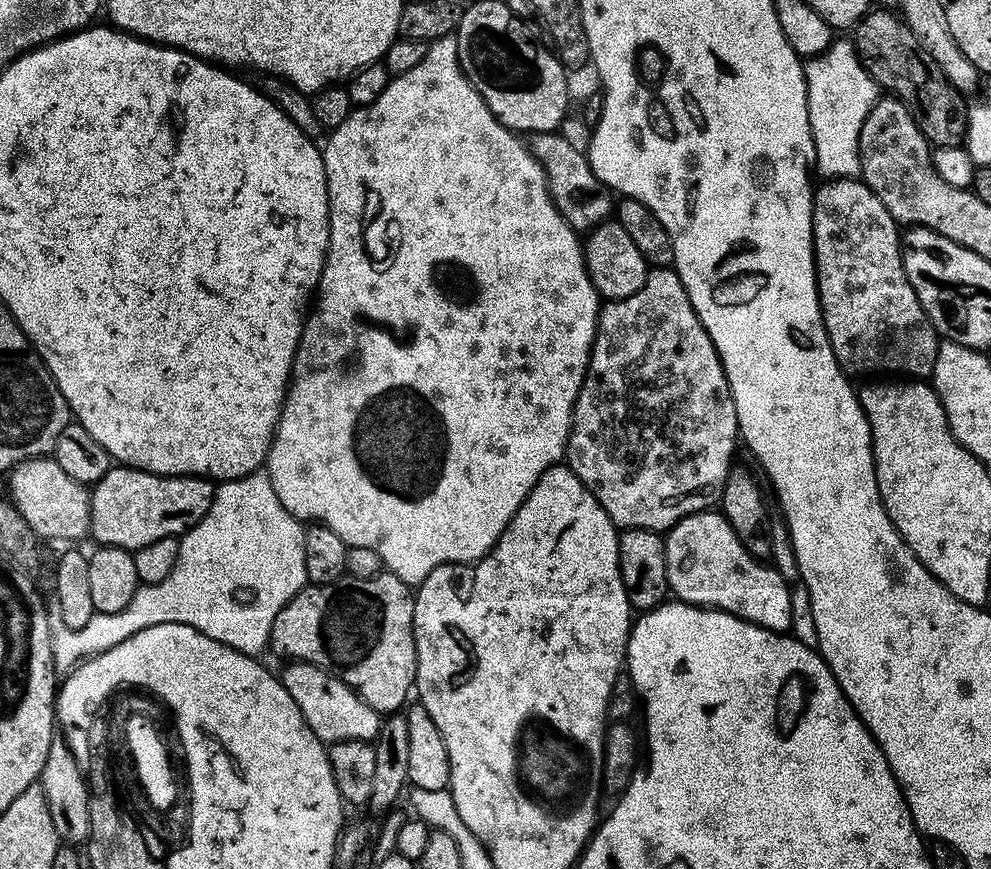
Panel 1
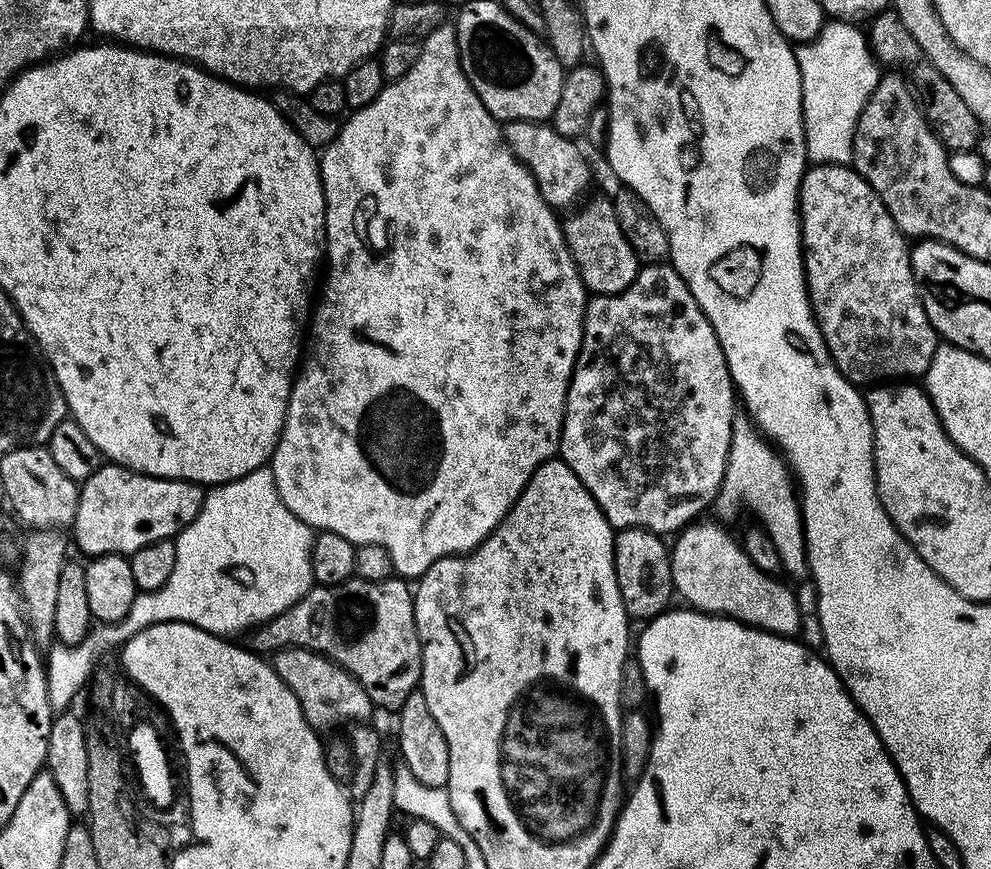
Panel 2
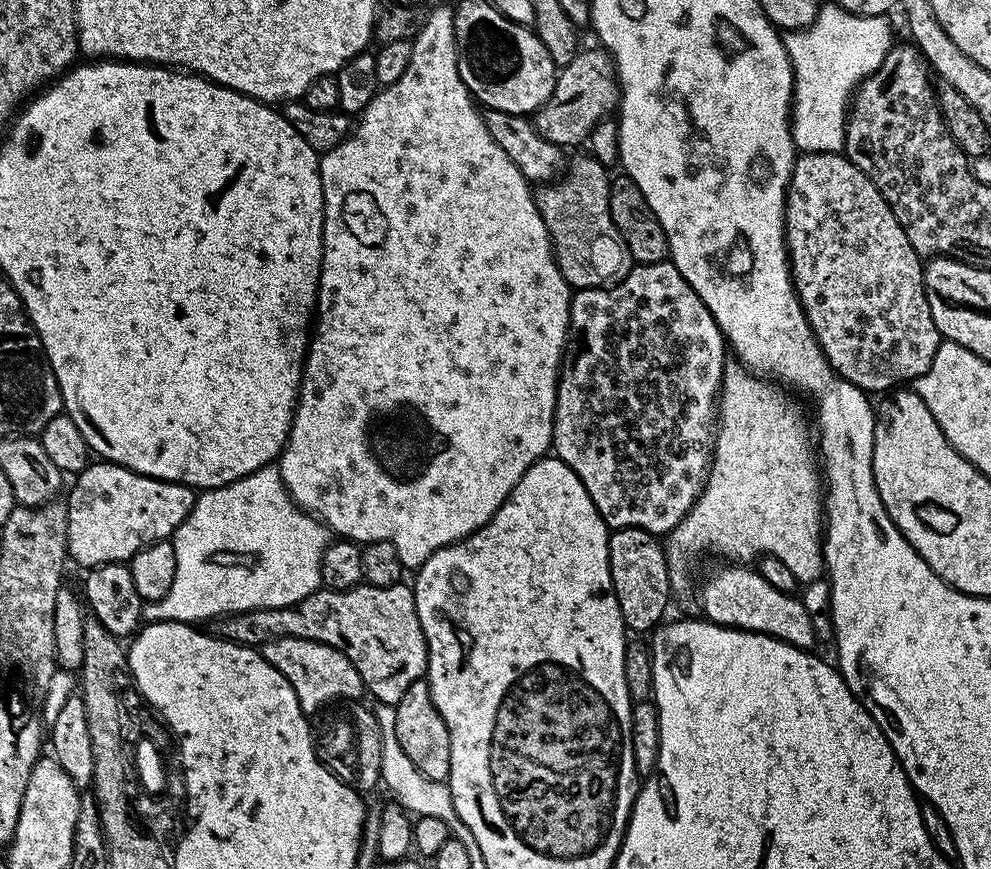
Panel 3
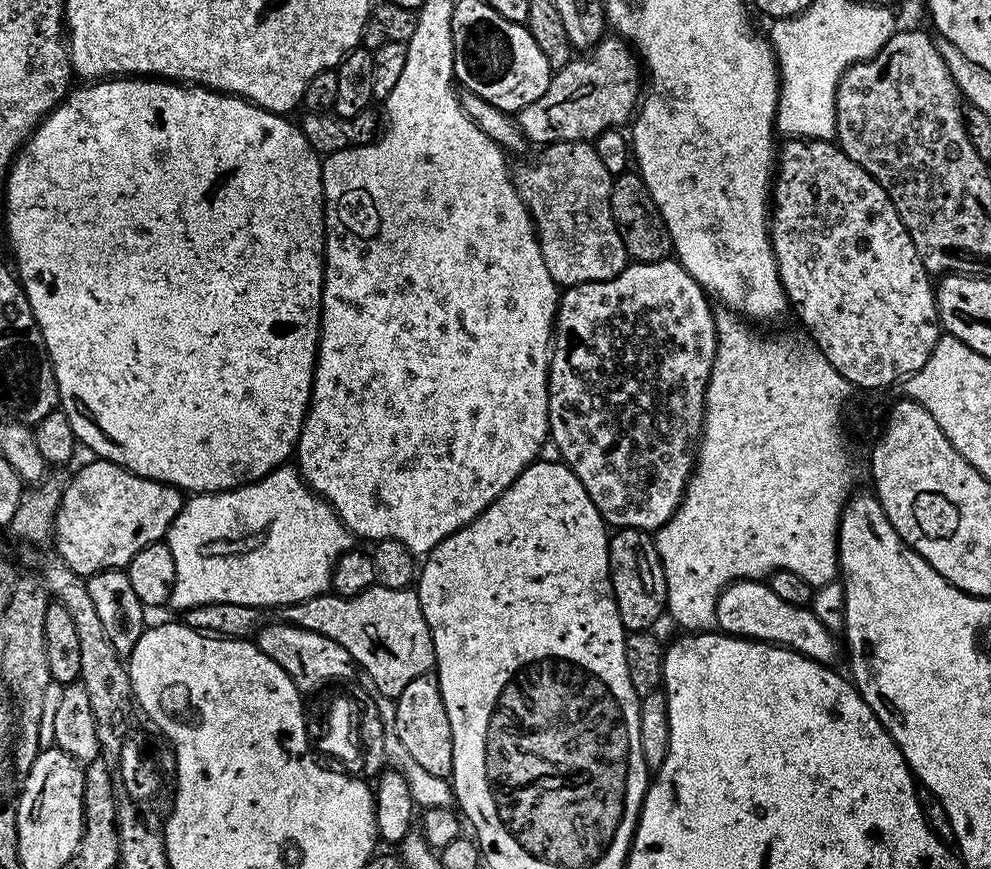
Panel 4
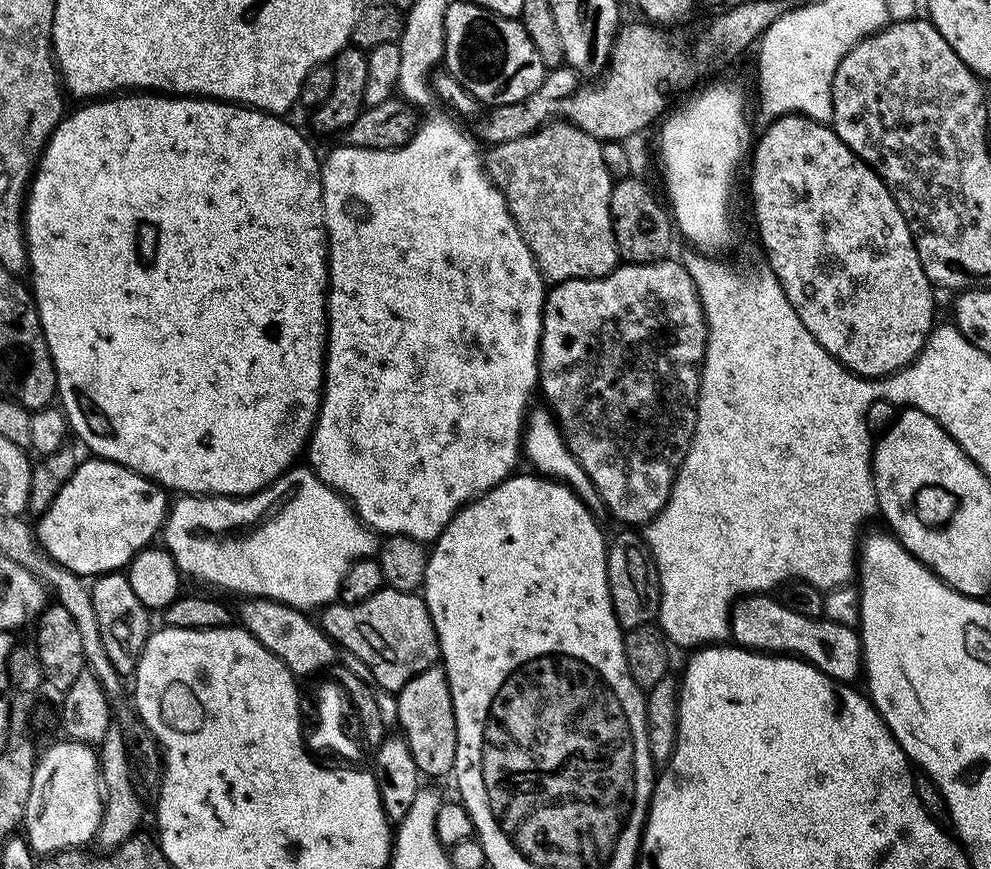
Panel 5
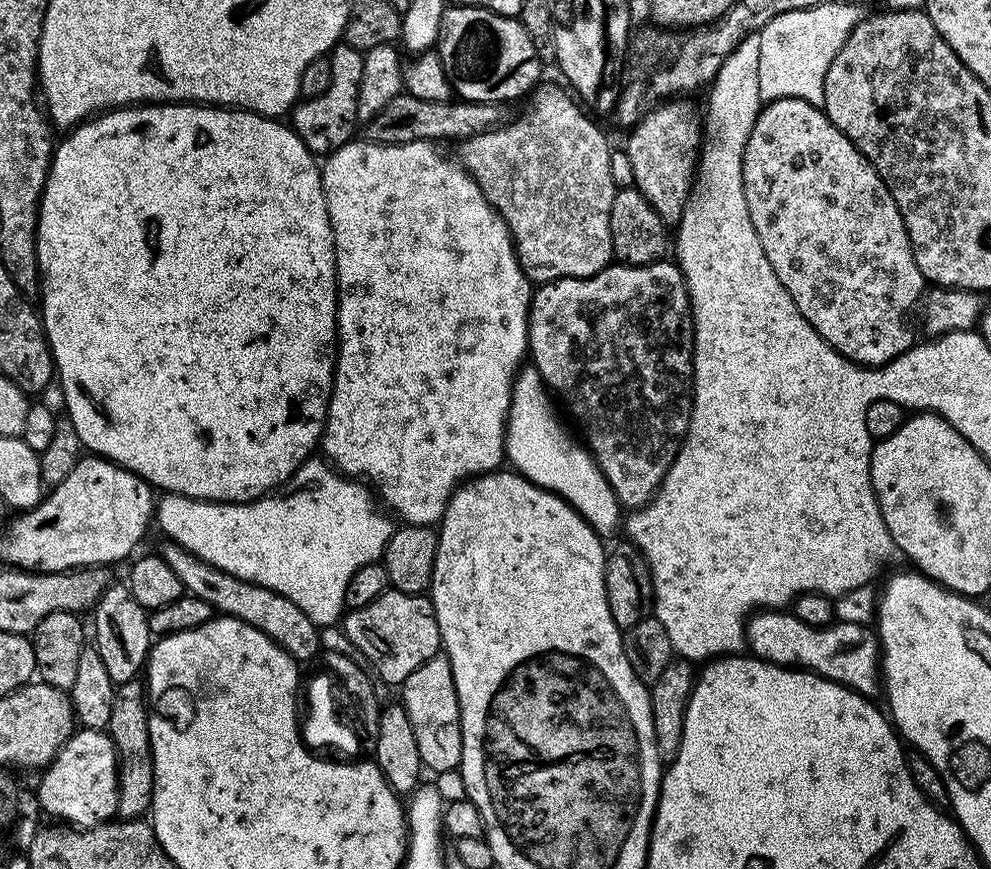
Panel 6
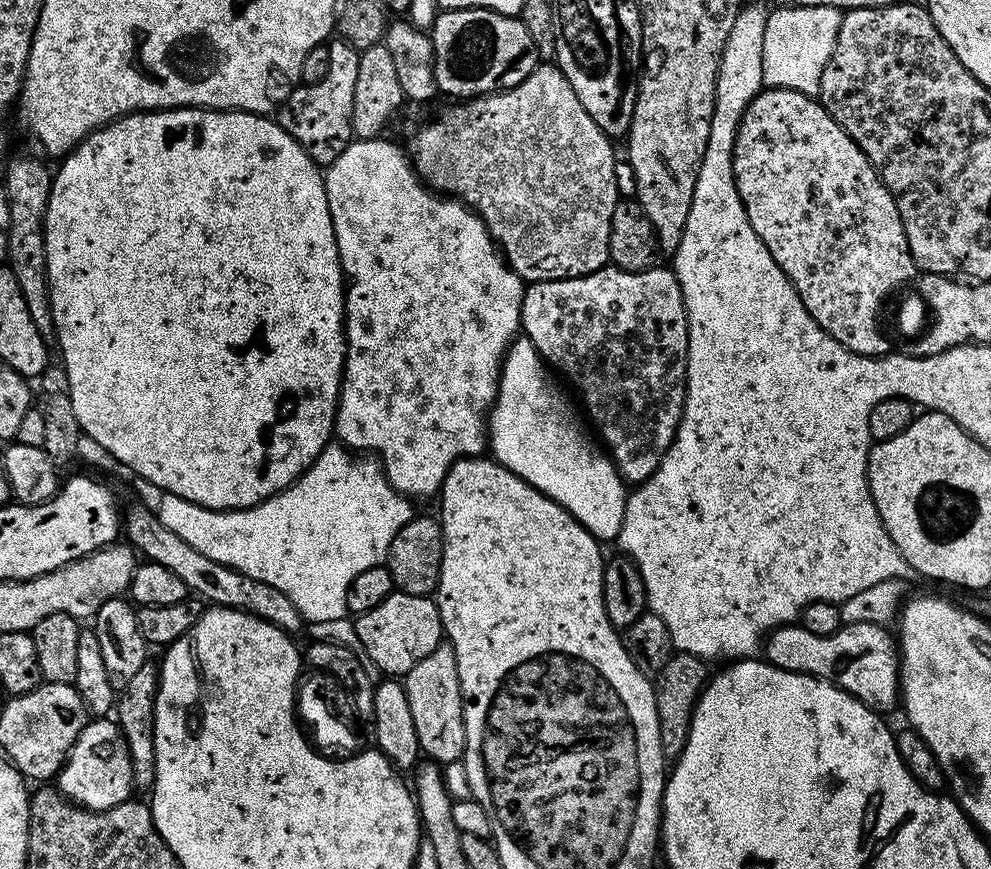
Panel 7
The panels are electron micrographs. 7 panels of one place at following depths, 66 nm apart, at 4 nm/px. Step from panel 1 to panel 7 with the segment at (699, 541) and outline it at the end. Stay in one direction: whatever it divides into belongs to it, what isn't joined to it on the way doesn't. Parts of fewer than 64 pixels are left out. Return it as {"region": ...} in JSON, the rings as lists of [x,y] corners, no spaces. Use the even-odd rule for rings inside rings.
{"region":[[[793,622],[772,629],[762,652],[767,663],[775,668],[828,680],[861,700],[867,708],[885,710],[895,704],[897,707],[900,696],[898,644],[888,631],[883,624],[844,624],[834,634],[819,636]]]}

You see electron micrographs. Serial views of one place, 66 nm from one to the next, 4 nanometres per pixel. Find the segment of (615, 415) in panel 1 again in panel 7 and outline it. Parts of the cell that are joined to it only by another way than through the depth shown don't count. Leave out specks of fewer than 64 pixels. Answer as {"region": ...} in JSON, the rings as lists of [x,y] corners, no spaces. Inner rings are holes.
{"region":[[[605,266],[594,274],[586,274],[569,280],[538,280],[525,287],[522,310],[520,311],[520,327],[523,335],[527,336],[528,341],[538,350],[538,354],[544,360],[545,365],[551,366],[553,369],[556,367],[557,370],[555,369],[555,371],[561,377],[564,375],[580,391],[580,396],[584,399],[584,408],[588,411],[589,418],[596,423],[601,438],[604,439],[605,445],[603,444],[603,447],[606,449],[607,455],[612,457],[612,462],[620,471],[621,478],[632,486],[645,484],[650,478],[650,474],[654,474],[654,470],[658,470],[666,450],[674,442],[684,409],[686,354],[688,353],[686,306],[675,271],[668,266],[660,267],[653,266],[646,269],[645,272],[627,272],[615,266]]]}

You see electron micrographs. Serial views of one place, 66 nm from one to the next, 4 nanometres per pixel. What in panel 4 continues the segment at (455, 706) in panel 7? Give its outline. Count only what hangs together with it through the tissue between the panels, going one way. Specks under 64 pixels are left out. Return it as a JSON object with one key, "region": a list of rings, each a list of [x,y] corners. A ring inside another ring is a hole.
{"region":[[[435,675],[419,676],[406,685],[406,690],[395,697],[397,714],[395,729],[399,741],[429,774],[451,777],[454,766],[454,734],[450,734],[450,714],[446,714],[446,702],[442,702],[440,683]]]}

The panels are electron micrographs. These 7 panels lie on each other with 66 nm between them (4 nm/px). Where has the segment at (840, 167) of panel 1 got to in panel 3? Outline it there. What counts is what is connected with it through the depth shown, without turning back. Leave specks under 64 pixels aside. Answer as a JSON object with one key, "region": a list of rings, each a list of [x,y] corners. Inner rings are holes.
{"region":[[[828,2],[810,22],[810,26],[789,31],[783,37],[788,57],[792,63],[792,140],[801,153],[839,152],[844,150],[844,130],[848,122],[850,97],[860,81],[865,80],[886,58],[894,46],[892,24],[888,16],[859,16]]]}

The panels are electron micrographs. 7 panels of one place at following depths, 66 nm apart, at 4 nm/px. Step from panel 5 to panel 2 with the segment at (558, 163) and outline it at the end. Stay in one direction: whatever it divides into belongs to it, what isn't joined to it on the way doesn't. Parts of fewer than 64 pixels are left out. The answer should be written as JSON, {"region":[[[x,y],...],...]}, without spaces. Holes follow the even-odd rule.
{"region":[[[606,195],[596,196],[587,201],[588,209],[573,211],[563,217],[562,227],[566,246],[576,263],[578,274],[582,278],[585,289],[597,296],[618,294],[634,282],[640,273],[641,263],[634,254],[630,242],[626,242],[626,234],[622,234],[622,226],[618,226],[618,218],[614,214],[614,206]]]}

